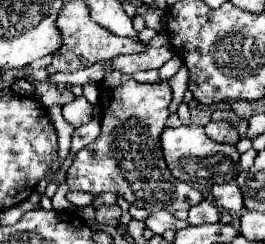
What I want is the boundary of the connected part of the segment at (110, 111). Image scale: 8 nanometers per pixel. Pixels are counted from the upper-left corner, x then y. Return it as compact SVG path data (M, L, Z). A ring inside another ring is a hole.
M109 72L101 86L101 136L95 144L79 150L67 170L69 190L81 192L115 192L127 202L147 212L189 210L203 200L201 192L191 184L173 180L163 160L159 136L165 128L171 104L171 88L167 82L139 84L123 72Z

